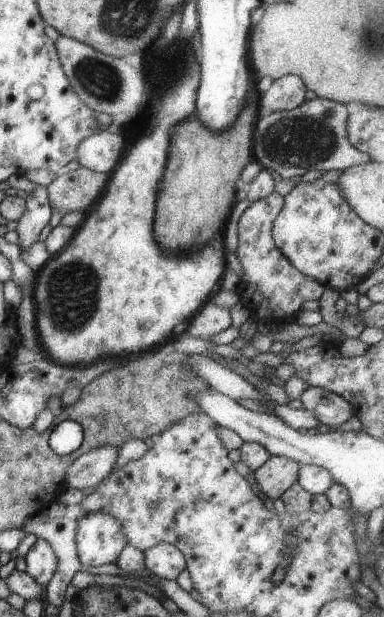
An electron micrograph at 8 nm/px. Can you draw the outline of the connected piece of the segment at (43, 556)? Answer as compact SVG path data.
M37 539L24 556L25 573L29 574L41 587L45 587L53 576L56 559L51 548L42 539Z

